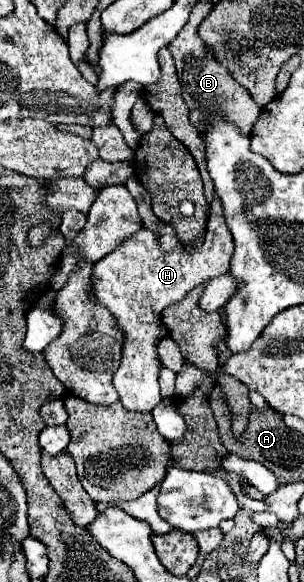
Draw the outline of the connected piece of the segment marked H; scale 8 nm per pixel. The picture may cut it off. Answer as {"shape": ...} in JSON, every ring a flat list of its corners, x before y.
{"shape":[[214,197,210,203,210,223,206,231,206,241,196,251,176,249,176,253,164,253,156,241,156,233,140,229,124,245,102,257,94,265,94,295,108,307,124,329,126,341,122,349,122,363,114,375,114,387,120,395,120,403,128,411,152,411,160,401,158,369,160,359,156,351,156,341,160,339,160,313,172,303,182,299,196,285,214,279,228,271,234,253,232,233,226,227,222,215,222,201]]}

